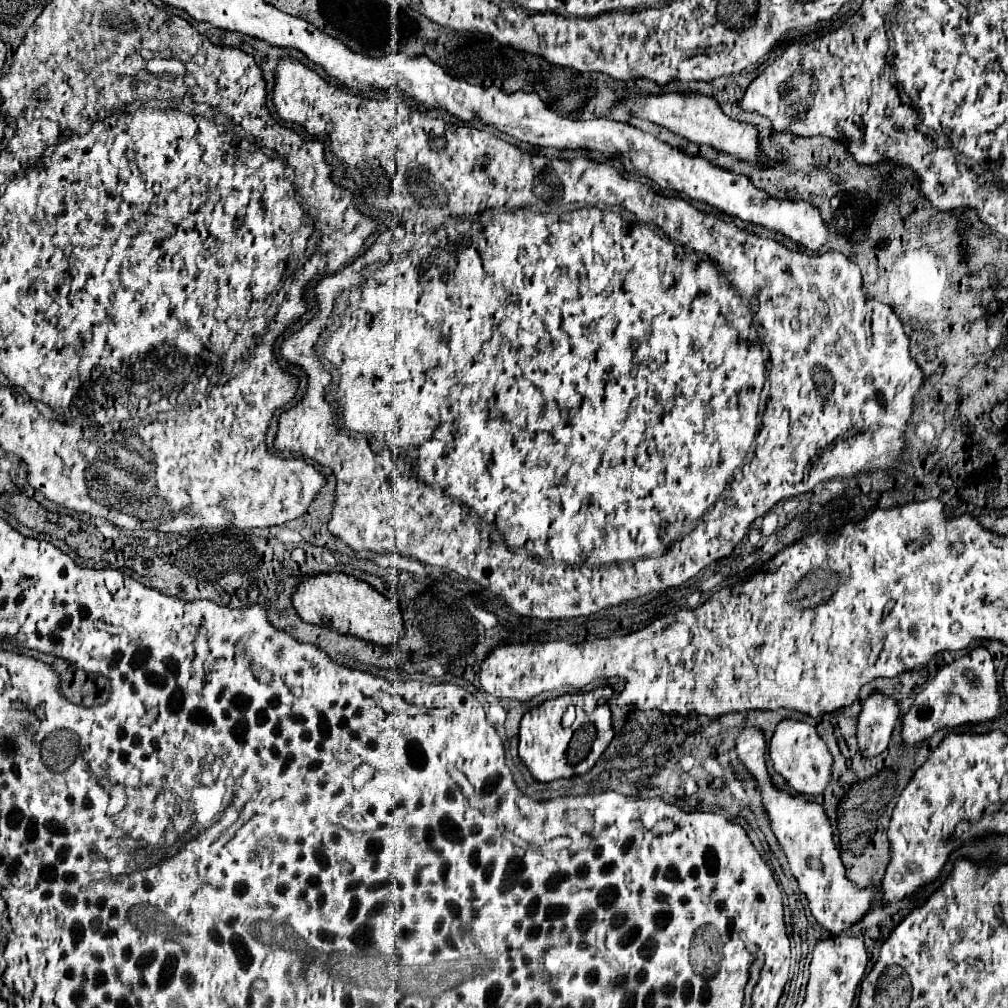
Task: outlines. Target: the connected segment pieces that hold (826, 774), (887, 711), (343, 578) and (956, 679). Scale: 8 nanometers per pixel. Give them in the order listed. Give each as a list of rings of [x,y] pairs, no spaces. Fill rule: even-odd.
[[[785,719],[777,725],[771,743],[769,743],[769,757],[773,761],[775,771],[789,783],[791,789],[805,795],[819,795],[825,791],[829,777],[831,777],[831,753],[827,745],[819,737],[813,725]]]
[[[871,693],[857,717],[857,745],[859,753],[867,759],[877,757],[887,749],[889,737],[899,723],[901,703],[885,693]]]
[[[319,573],[303,577],[303,581],[297,583],[297,591],[291,595],[291,603],[295,613],[305,623],[327,625],[337,633],[353,635],[377,645],[395,645],[403,635],[401,611],[397,601],[383,597],[367,583],[345,573]]]
[[[985,647],[973,649],[969,655],[963,655],[955,663],[943,667],[915,699],[915,705],[903,717],[903,743],[916,747],[935,731],[943,727],[959,727],[965,723],[979,723],[995,719],[999,715],[1001,695],[997,693],[995,665]]]

